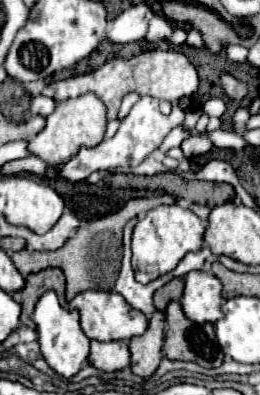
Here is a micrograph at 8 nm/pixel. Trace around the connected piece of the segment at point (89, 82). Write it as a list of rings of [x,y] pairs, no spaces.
[[[155,48],[155,50],[143,50],[141,54],[137,54],[137,56],[129,58],[129,60],[113,58],[107,64],[103,64],[101,68],[97,68],[97,70],[93,70],[89,74],[73,76],[73,78],[61,80],[61,82],[53,82],[53,84],[45,86],[41,94],[53,98],[55,102],[63,102],[63,100],[77,98],[81,94],[93,92],[93,94],[97,94],[103,100],[103,104],[107,108],[107,120],[115,120],[117,112],[119,112],[119,106],[121,106],[121,100],[129,92],[137,92],[141,96],[149,94],[149,96],[155,96],[159,100],[177,102],[183,96],[191,96],[197,88],[199,88],[197,70],[187,60],[185,54],[173,52],[173,50]]]

